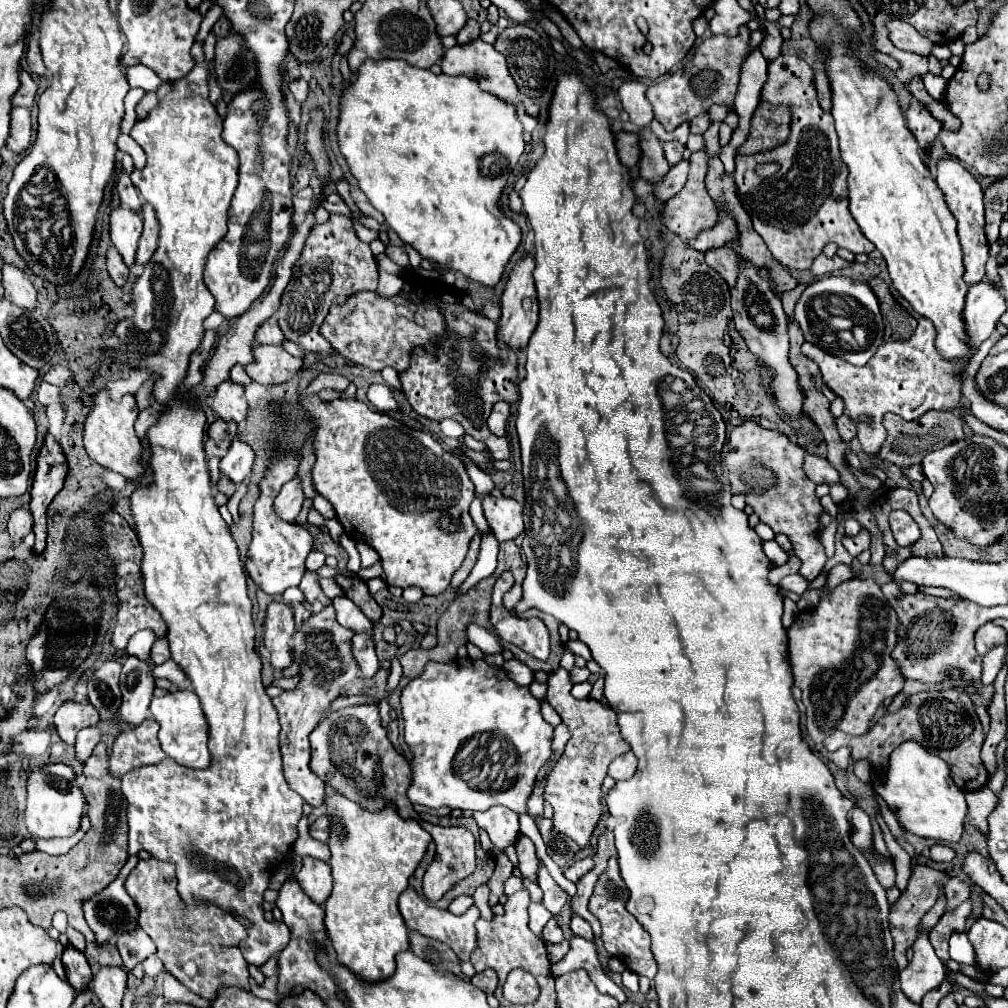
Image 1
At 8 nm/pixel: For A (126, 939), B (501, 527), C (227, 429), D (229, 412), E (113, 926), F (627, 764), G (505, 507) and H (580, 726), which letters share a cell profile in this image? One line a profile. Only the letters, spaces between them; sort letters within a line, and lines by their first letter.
A
B G
C
D
E
F
H

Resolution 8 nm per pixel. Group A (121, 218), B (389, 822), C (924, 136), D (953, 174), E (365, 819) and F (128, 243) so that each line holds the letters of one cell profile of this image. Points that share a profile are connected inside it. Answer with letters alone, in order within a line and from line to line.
A F
B E
C
D

